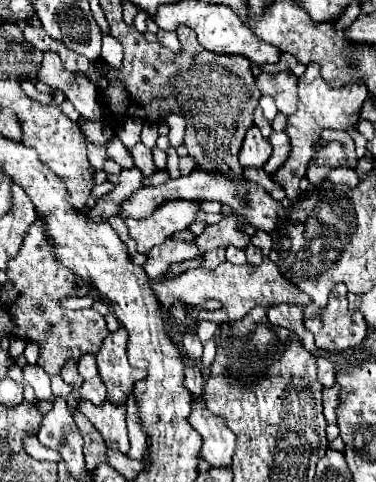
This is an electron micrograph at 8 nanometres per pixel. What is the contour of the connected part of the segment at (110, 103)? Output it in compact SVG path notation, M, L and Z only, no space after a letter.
M27 25L23 29L25 39L29 39L29 43L33 43L33 47L37 47L39 51L53 51L61 57L63 65L69 71L85 71L85 75L95 83L97 91L99 91L99 99L111 109L111 113L115 113L117 121L123 119L139 119L139 121L165 121L169 113L181 113L187 119L187 133L185 133L185 147L189 149L189 155L193 159L197 159L199 169L203 171L221 171L225 175L231 175L233 179L243 175L243 167L239 165L239 151L241 151L241 139L245 139L245 131L249 127L253 127L253 109L259 105L259 97L261 91L257 91L255 87L255 79L251 73L251 61L245 59L243 55L217 55L211 51L205 51L199 43L197 37L193 35L193 31L189 27L179 27L177 29L177 37L183 45L183 53L175 55L169 49L161 47L159 43L155 45L155 53L151 51L143 51L143 49L125 49L125 59L123 59L123 67L121 69L111 69L107 63L103 61L87 61L85 57L69 51L67 47L63 47L59 41L51 39L49 35L45 35L43 27L31 27Z

